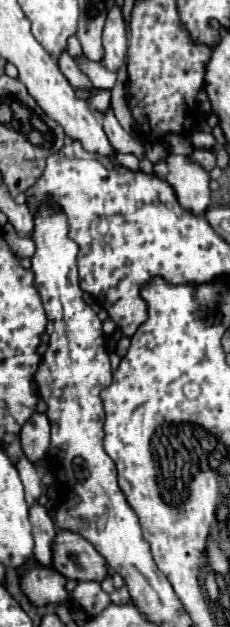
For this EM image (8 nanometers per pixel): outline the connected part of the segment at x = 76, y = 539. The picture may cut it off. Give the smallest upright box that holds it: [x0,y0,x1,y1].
[52,531,106,581]

